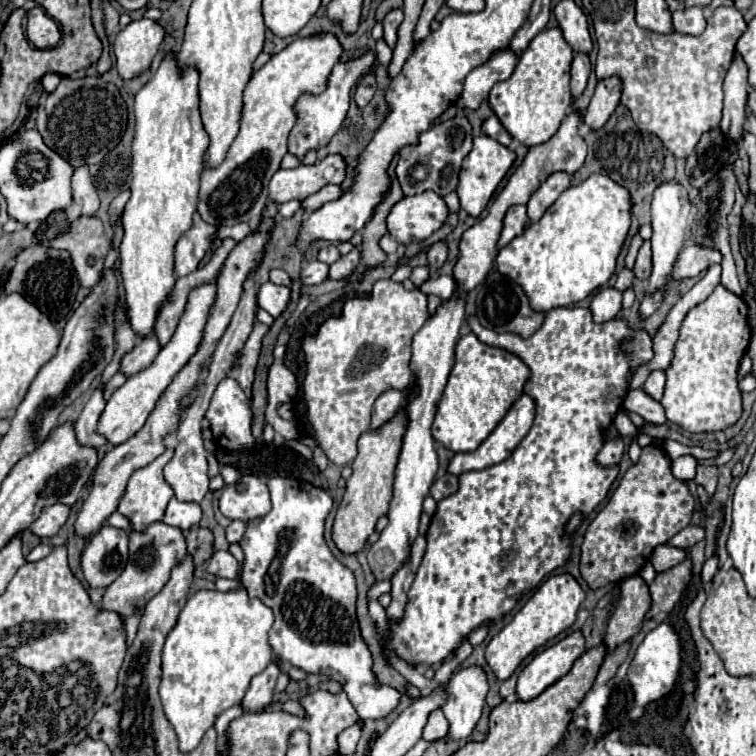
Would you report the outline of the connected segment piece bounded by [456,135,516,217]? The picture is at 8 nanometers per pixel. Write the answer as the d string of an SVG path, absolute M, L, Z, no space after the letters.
M480 135L474 139L474 147L468 153L468 157L462 163L462 171L460 171L460 183L458 183L458 197L460 197L460 205L462 209L472 215L478 217L482 213L482 209L488 205L492 193L496 191L496 187L500 185L500 181L504 179L506 171L512 167L516 159L516 153L510 151L508 147L504 147L502 143L490 139L488 135Z

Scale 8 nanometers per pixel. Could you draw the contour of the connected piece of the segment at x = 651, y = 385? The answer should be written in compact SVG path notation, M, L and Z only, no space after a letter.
M652 371L652 373L648 375L648 379L644 381L642 389L644 389L644 393L648 393L652 399L660 401L660 399L662 399L662 391L664 391L664 381L666 381L664 371Z

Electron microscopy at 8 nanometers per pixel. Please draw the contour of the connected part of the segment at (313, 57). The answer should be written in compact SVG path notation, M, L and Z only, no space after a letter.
M332 33L296 39L252 75L244 89L238 137L230 145L226 159L218 167L204 167L200 177L198 213L206 223L236 225L260 219L268 199L266 187L288 153L286 139L294 127L294 103L302 93L318 95L318 91L326 89L326 79L340 55L342 47Z

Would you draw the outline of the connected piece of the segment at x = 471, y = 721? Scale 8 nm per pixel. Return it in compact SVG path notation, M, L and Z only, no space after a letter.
M480 667L460 669L448 681L450 697L442 707L444 717L450 723L446 743L468 739L482 715L482 705L488 693L486 673Z

